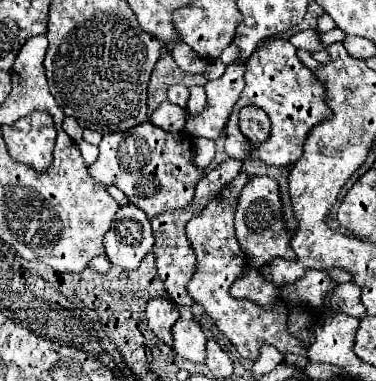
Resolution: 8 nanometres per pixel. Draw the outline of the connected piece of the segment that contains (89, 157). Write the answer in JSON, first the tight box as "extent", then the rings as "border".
{"extent":[77,140,99,166],"border":[[[79,140],[77,146],[79,146],[79,150],[81,150],[81,154],[83,154],[87,166],[89,166],[89,162],[93,162],[93,160],[97,158],[97,154],[99,154],[99,150],[97,150],[93,144],[87,144],[85,140]]]}

